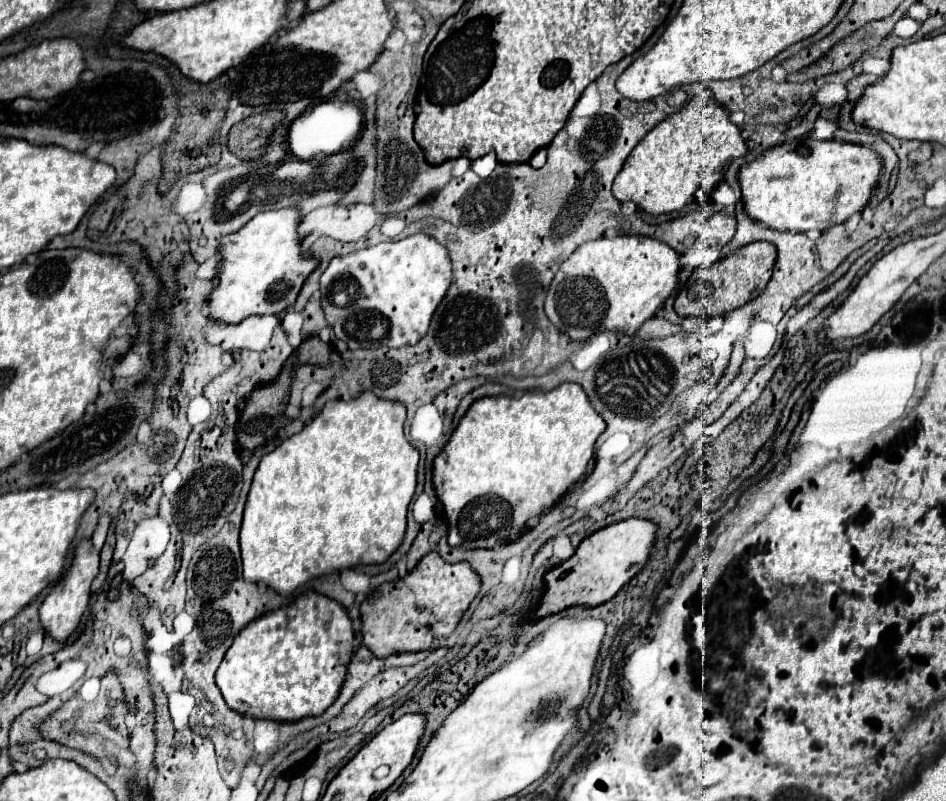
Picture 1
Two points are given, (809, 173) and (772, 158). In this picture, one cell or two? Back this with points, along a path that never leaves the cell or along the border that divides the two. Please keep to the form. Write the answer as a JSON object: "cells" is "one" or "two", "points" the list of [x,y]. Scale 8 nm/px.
{"cells":"one","points":[[797,164]]}

